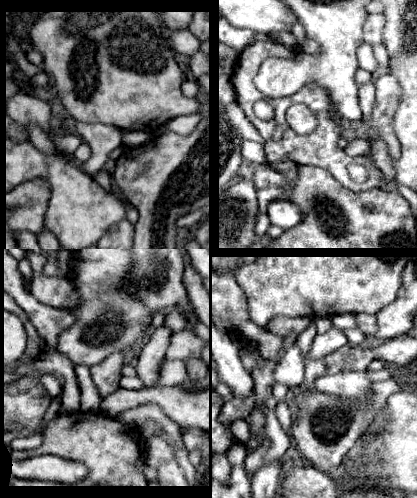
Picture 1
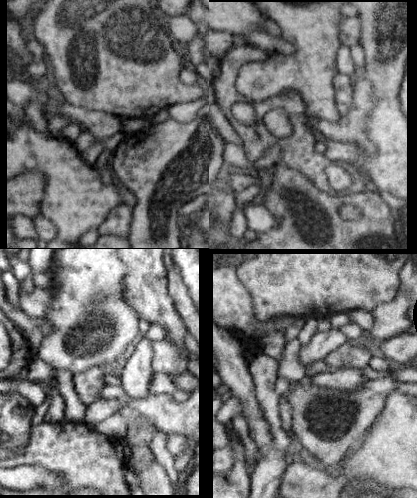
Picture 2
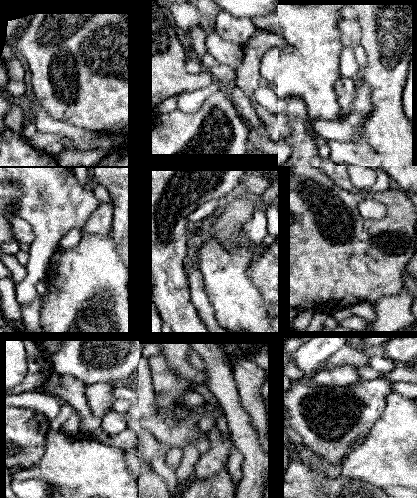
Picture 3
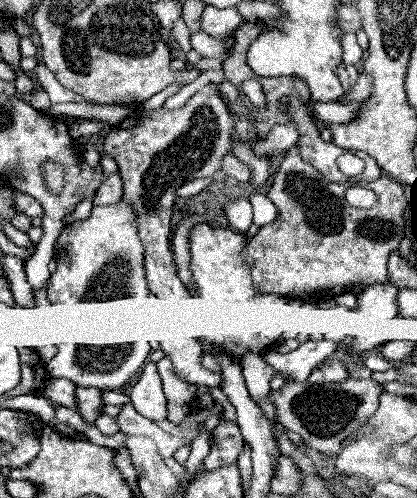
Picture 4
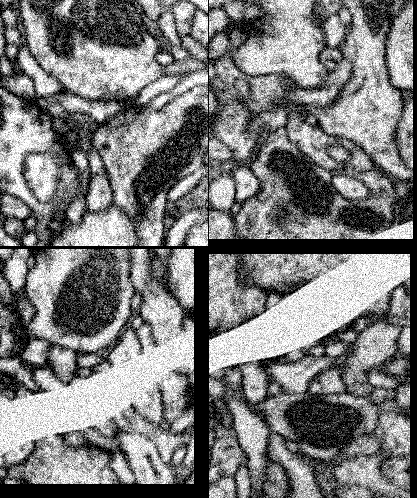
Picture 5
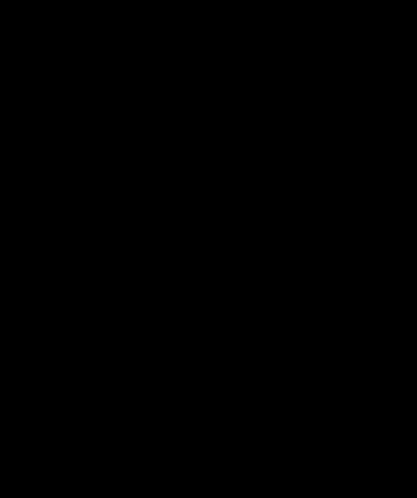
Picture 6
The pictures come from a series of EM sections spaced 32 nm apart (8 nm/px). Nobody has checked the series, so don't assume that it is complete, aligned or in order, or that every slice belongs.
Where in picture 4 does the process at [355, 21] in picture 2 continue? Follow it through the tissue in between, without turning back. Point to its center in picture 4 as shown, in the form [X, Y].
[348, 19]

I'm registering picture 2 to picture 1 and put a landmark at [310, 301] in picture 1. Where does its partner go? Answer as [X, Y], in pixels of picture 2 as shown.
[311, 299]

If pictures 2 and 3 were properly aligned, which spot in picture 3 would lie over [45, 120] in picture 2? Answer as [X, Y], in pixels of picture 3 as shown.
[27, 136]

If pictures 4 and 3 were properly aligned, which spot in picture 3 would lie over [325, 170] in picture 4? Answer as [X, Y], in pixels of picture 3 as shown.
[337, 178]

